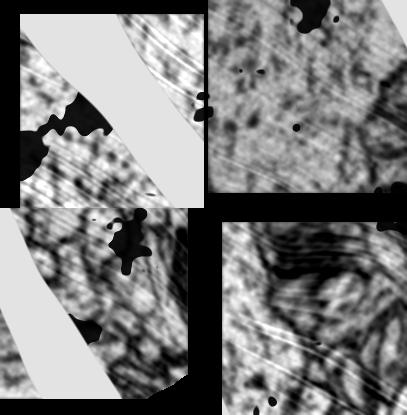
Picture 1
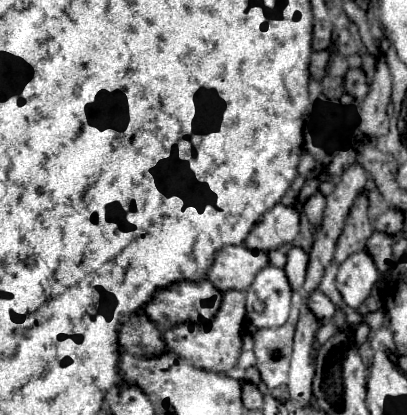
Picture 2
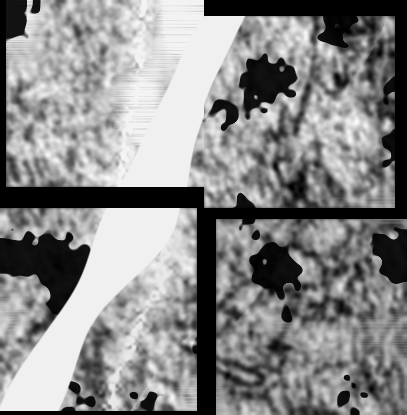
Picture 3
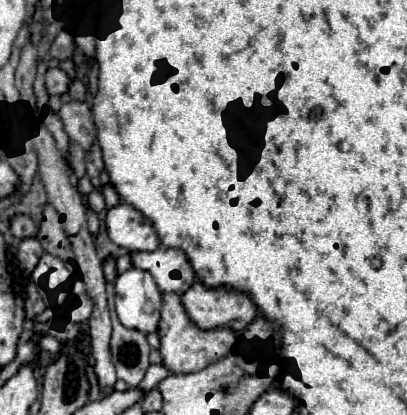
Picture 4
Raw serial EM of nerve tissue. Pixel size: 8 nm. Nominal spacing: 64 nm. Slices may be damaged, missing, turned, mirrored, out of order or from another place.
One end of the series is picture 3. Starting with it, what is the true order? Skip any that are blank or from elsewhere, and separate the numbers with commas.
3, 1, 2, 4

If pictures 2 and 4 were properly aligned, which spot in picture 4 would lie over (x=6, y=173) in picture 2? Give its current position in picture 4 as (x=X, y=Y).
(x=400, y=173)

